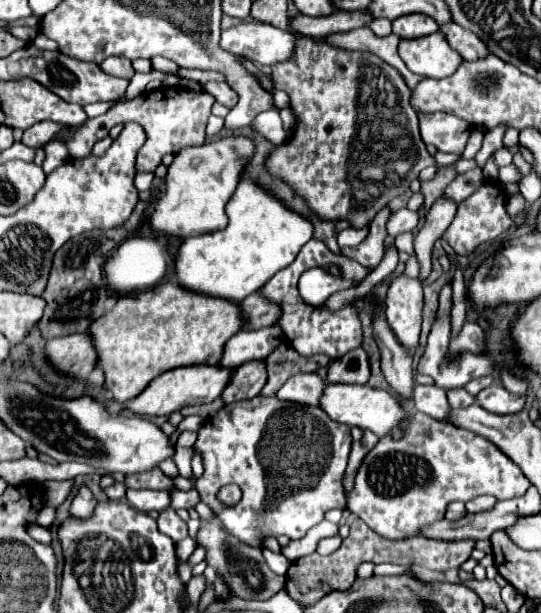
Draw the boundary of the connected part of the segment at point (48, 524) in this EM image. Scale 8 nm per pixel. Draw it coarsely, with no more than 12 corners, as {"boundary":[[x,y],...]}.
{"boundary":[[45,505],[37,523],[45,529],[51,529],[55,523],[57,507]]}

